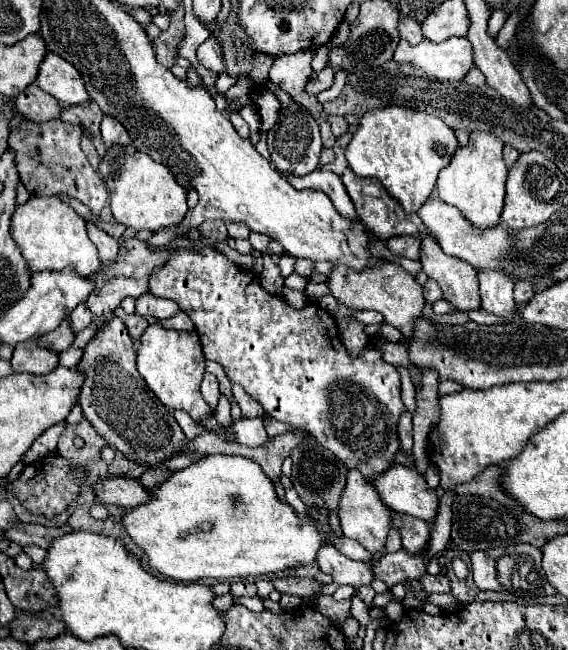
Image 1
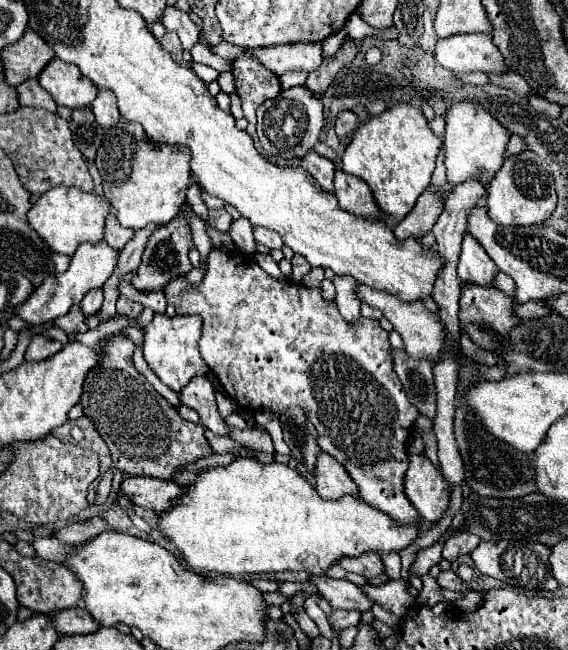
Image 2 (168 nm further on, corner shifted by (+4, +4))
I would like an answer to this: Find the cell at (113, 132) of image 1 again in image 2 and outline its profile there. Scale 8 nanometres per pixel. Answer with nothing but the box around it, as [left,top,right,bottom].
[92,90,120,128]

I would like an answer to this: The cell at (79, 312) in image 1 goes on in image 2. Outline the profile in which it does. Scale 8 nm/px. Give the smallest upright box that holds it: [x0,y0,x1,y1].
[80,288,104,316]

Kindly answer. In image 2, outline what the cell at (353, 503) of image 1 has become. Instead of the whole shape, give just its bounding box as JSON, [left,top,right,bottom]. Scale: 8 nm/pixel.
[314,452,358,500]

